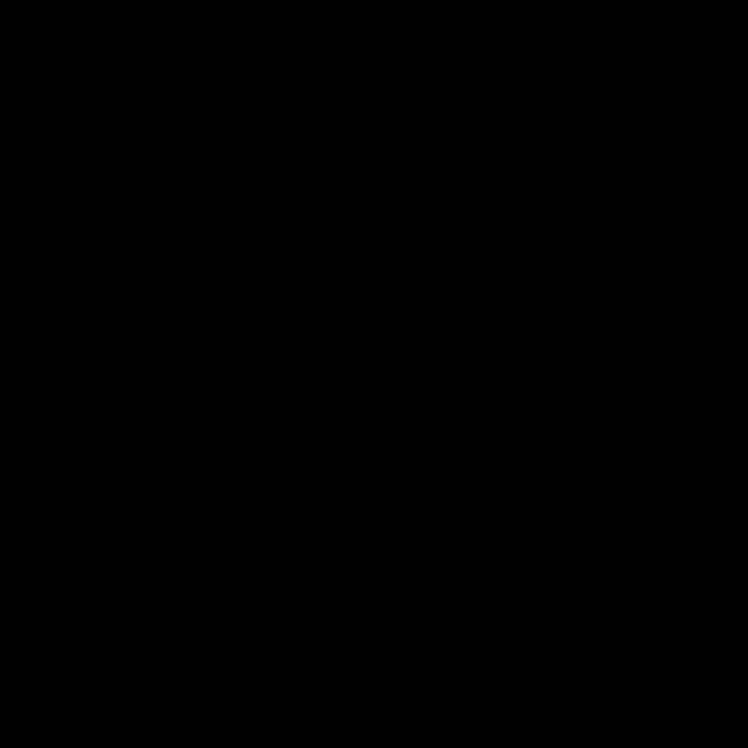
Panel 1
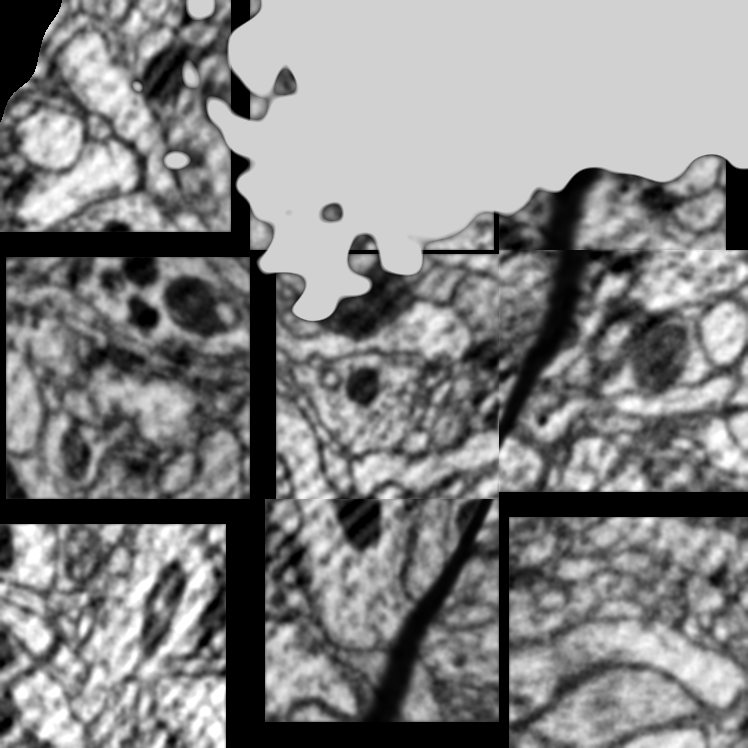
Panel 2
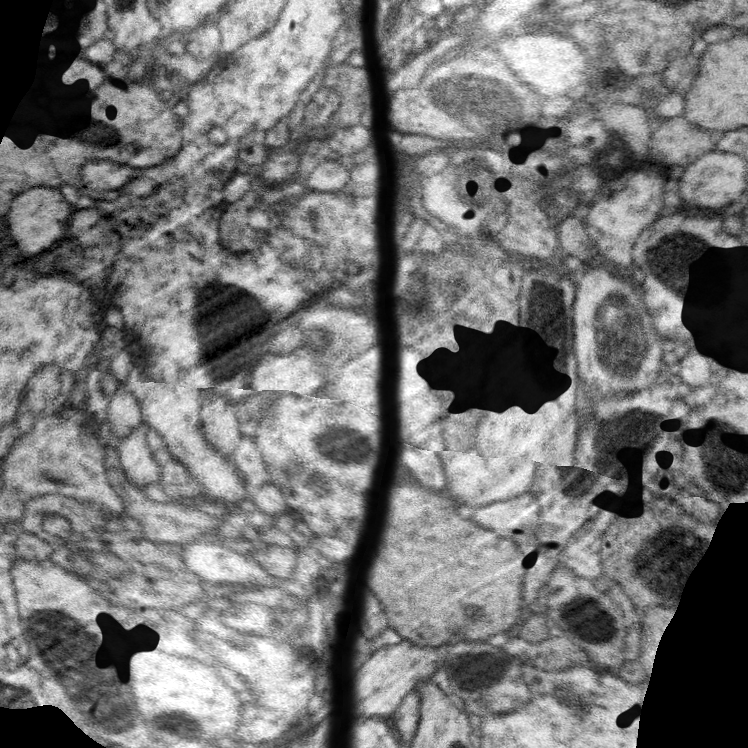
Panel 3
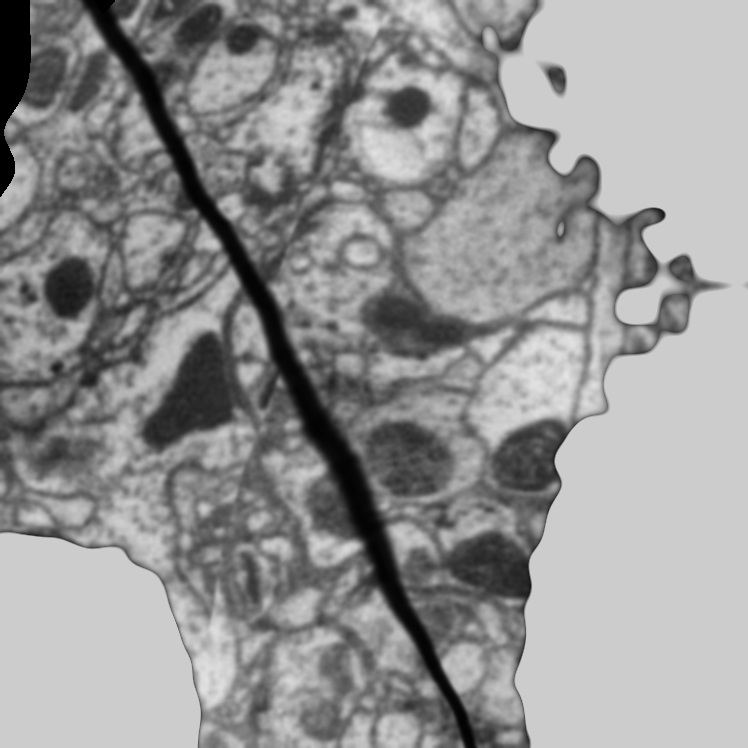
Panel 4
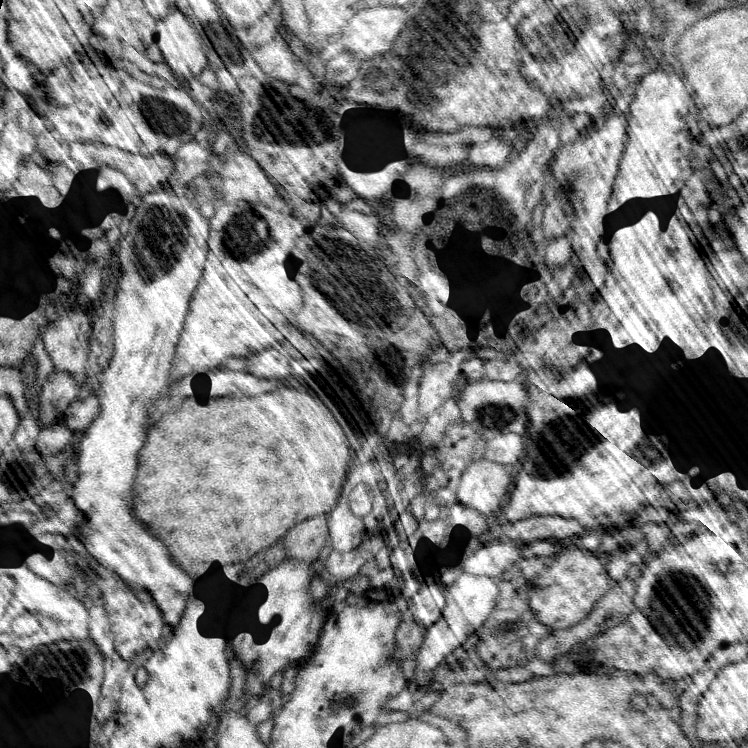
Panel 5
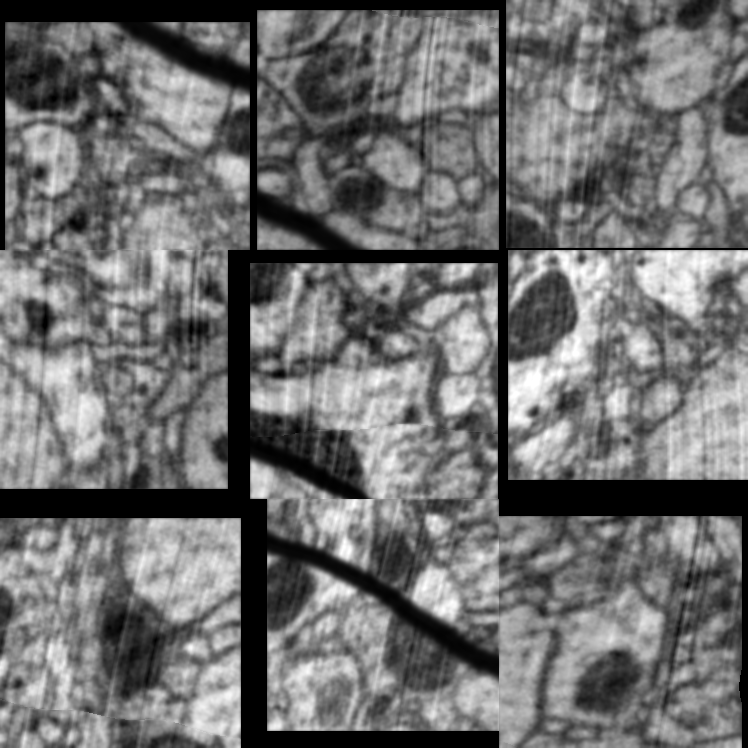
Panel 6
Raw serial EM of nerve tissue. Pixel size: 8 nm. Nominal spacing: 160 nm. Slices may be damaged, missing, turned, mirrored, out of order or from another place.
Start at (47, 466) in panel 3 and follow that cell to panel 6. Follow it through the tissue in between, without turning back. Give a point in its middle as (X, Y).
(381, 273)

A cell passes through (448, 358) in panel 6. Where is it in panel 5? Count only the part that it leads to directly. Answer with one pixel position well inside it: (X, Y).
(482, 486)

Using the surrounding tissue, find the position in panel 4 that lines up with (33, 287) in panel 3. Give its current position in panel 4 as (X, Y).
(9, 382)

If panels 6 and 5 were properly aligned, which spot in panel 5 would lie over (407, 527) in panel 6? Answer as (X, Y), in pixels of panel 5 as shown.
(388, 232)

